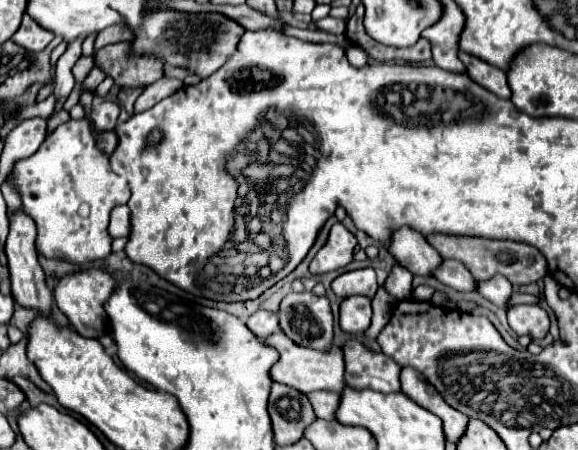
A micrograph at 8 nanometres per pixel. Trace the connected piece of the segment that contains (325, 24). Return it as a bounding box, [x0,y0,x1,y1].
[314,16,346,35]

